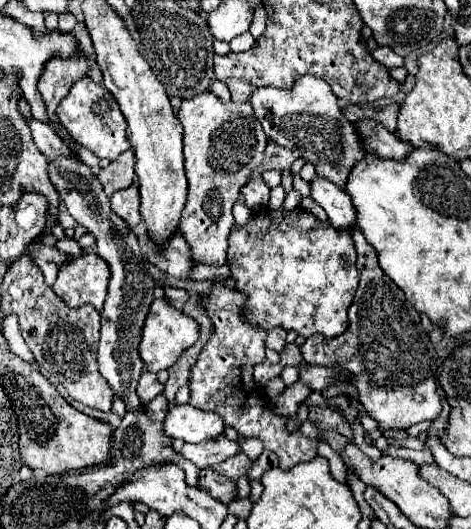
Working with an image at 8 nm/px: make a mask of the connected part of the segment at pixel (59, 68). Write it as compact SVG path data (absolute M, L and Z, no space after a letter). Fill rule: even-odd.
M71 57L71 61L51 61L51 65L47 65L47 73L43 73L43 77L39 79L39 93L45 101L49 123L59 131L59 137L63 139L63 143L69 147L71 153L75 153L77 145L67 135L67 129L63 129L63 125L59 123L55 109L67 97L71 85L87 75L89 67L91 61L75 61L75 57Z

